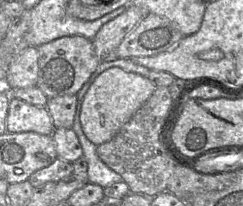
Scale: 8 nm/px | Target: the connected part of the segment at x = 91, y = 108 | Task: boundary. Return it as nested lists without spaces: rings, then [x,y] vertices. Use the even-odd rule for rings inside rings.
[[[112,67],[96,77],[86,92],[80,124],[86,137],[96,146],[110,141],[149,99],[157,87],[146,77]]]

